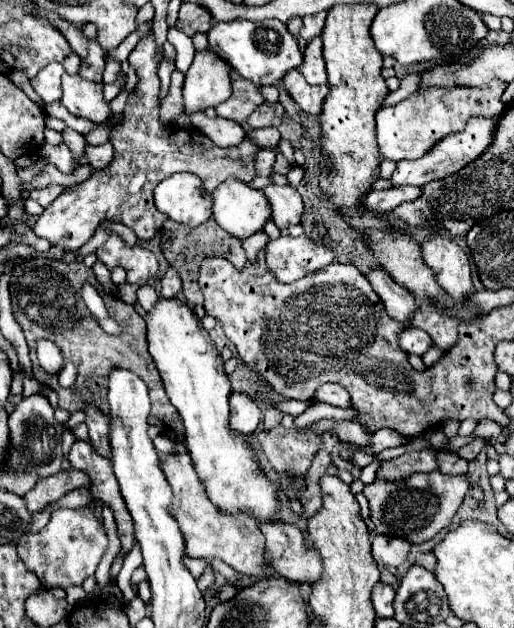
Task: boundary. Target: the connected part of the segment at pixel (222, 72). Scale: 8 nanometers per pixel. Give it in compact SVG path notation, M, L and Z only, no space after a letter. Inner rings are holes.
M213 50L195 52L193 64L185 74L183 100L185 114L217 106L231 96L231 66Z

